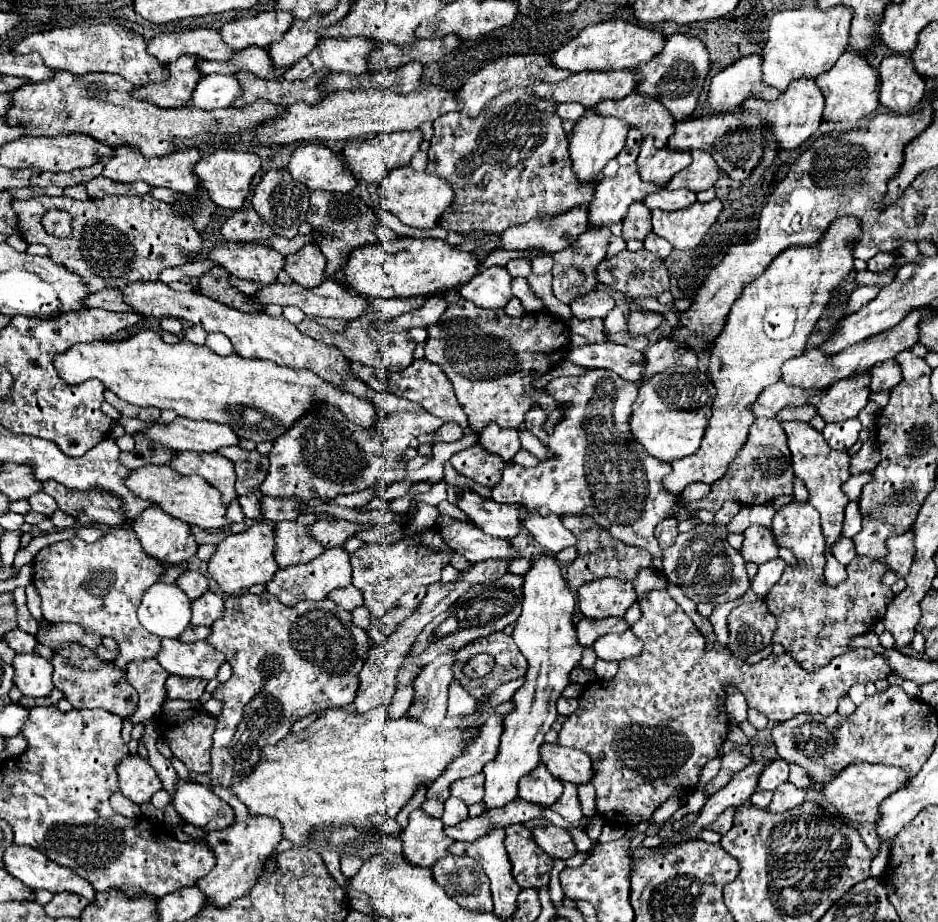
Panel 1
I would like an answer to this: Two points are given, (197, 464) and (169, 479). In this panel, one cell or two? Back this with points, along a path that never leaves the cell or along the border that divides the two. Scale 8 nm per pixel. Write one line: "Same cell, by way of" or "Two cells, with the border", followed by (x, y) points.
Two cells, with the border (166, 465), (183, 476), (199, 475), (201, 478), (204, 478), (212, 487), (219, 490), (222, 494), (222, 501), (228, 505)

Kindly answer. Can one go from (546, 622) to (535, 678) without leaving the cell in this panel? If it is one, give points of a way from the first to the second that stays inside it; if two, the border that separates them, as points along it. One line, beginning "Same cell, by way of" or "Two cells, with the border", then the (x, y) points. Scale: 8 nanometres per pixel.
Same cell, by way of (533, 677)

